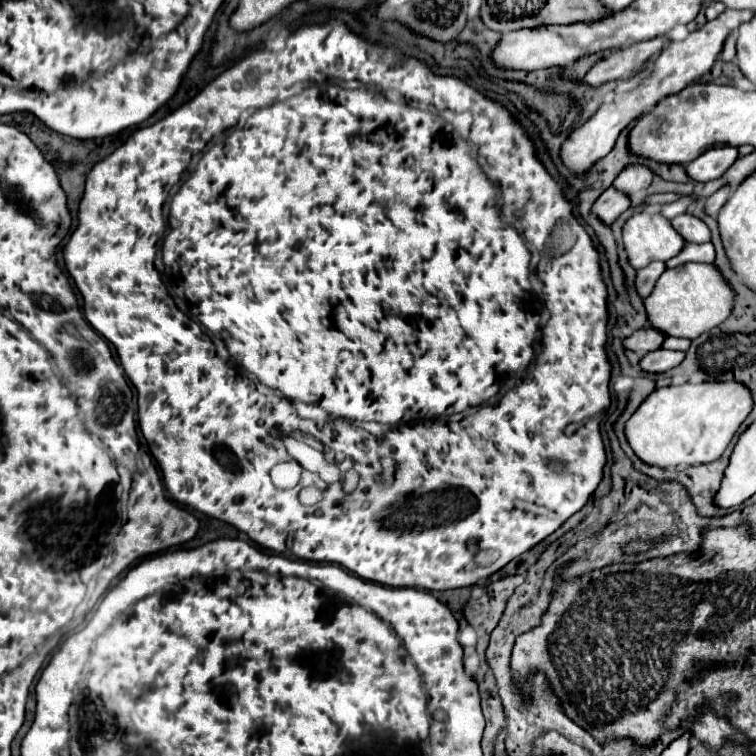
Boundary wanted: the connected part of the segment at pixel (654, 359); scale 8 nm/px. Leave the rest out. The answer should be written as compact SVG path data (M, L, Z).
M657 349L657 351L643 355L639 361L639 367L647 373L663 373L663 371L671 371L673 367L677 367L683 361L683 357L685 357L685 353L681 353L681 351Z

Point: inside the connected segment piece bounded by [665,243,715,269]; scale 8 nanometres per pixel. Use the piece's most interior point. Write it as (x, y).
(704, 253)

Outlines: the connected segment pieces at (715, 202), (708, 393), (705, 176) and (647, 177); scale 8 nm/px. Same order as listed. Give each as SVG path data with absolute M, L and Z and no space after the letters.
M721 187L715 195L711 195L711 197L705 201L705 213L715 219L717 213L719 213L719 209L721 209L721 207L725 205L725 201L731 197L731 193L733 193L731 187Z
M685 383L655 389L625 423L625 437L633 453L647 465L659 469L683 469L719 459L731 443L753 401L745 385L731 383Z
M717 147L717 149L709 149L701 157L697 157L693 163L689 163L685 167L685 171L687 171L687 175L693 181L707 183L711 179L719 179L735 163L737 157L739 157L737 147Z
M635 165L635 167L627 167L625 171L621 171L621 175L613 181L613 187L617 187L621 193L633 197L635 193L647 189L651 185L653 173L643 167L643 165Z

